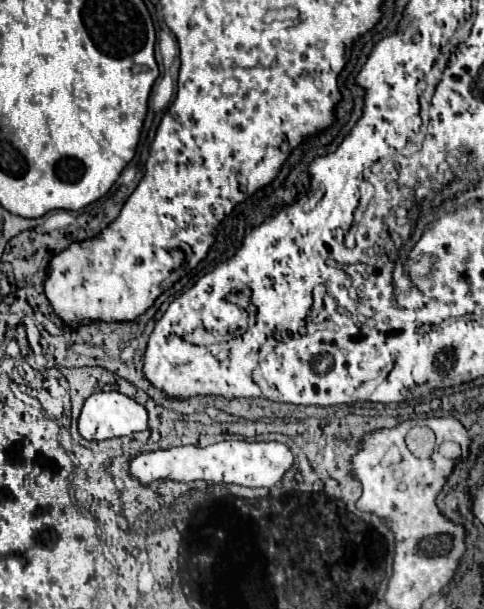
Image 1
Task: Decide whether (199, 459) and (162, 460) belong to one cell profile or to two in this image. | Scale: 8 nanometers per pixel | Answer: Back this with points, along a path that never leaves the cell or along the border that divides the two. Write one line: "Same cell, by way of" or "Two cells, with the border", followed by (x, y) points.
Same cell, by way of (180, 464)

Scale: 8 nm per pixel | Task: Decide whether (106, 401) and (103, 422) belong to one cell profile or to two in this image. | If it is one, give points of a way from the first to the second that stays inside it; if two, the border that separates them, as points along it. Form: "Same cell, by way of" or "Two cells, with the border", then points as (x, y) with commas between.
Same cell, by way of (103, 412)

